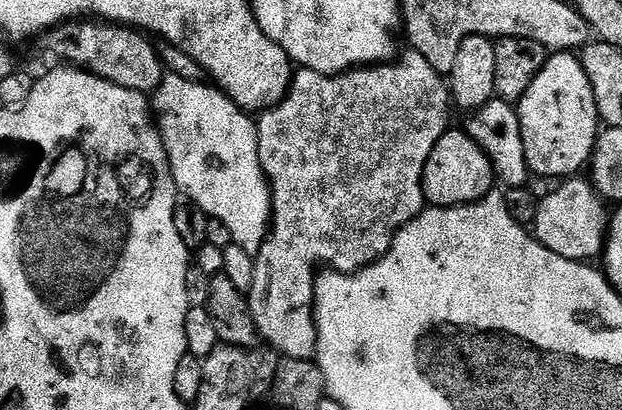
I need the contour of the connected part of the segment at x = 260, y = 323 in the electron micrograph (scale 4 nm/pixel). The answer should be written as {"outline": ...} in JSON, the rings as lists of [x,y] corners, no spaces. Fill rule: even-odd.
{"outline":[[[411,49],[408,50],[408,55],[403,60],[401,59],[388,61],[382,65],[368,65],[344,71],[341,75],[322,75],[306,69],[296,70],[293,75],[293,86],[287,92],[287,96],[277,106],[258,116],[259,160],[268,180],[270,180],[269,186],[273,194],[273,226],[255,255],[257,277],[253,283],[253,289],[249,292],[249,302],[260,338],[268,343],[273,350],[280,351],[280,356],[288,359],[314,360],[320,350],[321,336],[318,328],[315,327],[315,281],[317,278],[315,266],[319,262],[323,262],[327,263],[323,265],[326,265],[330,270],[344,273],[354,273],[371,266],[372,263],[391,252],[391,247],[394,245],[399,231],[403,227],[408,227],[425,210],[425,196],[423,194],[425,165],[429,161],[437,141],[441,141],[443,134],[452,126],[453,100],[448,80],[439,75],[437,69],[433,69],[433,65],[429,65],[429,61],[425,61],[425,57],[421,57],[414,49]]]}

